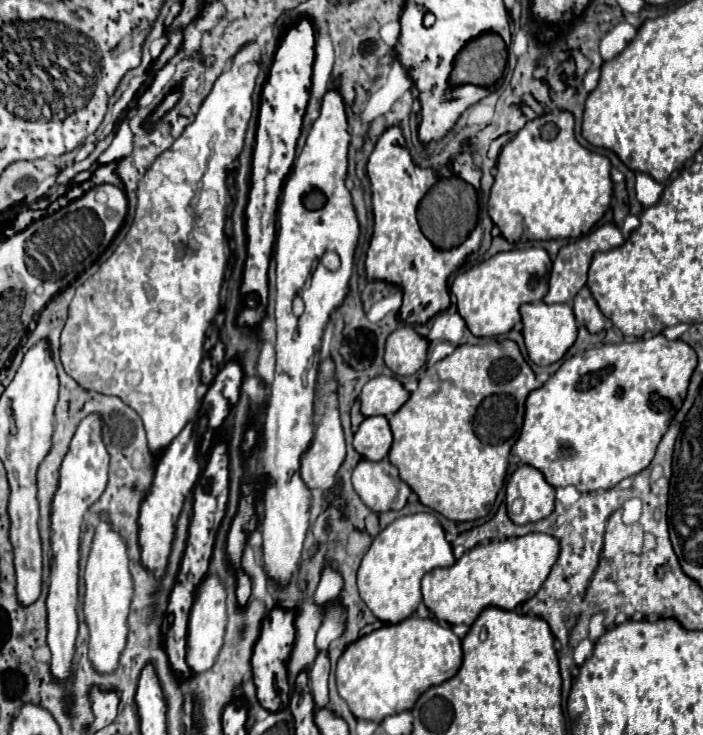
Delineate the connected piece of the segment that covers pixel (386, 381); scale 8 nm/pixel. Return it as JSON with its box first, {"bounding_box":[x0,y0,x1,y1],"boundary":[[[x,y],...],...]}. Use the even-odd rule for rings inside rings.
{"bounding_box":[360,376,408,418],"boundary":[[[376,376],[366,382],[360,394],[360,412],[364,418],[390,416],[408,400],[404,386],[392,376]]]}

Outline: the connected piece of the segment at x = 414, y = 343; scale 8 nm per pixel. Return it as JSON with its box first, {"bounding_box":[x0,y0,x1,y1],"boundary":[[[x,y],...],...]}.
{"bounding_box":[384,326,428,376],"boundary":[[[412,326],[394,330],[386,340],[384,362],[394,376],[410,376],[426,362],[428,340],[418,336]]]}

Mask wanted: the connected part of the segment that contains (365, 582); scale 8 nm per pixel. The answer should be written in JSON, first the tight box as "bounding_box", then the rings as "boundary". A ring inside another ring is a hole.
{"bounding_box":[358,512,456,624],"boundary":[[[420,512],[420,514],[410,514],[410,516],[400,516],[396,518],[392,524],[388,524],[374,540],[372,546],[368,548],[368,552],[362,558],[362,564],[358,568],[358,590],[360,590],[360,598],[364,598],[366,606],[372,610],[372,614],[382,620],[384,624],[398,624],[404,618],[408,618],[418,604],[422,602],[422,594],[420,594],[420,580],[426,572],[438,568],[438,566],[452,566],[456,562],[454,554],[452,554],[452,546],[450,542],[446,542],[444,538],[444,530],[440,526],[440,522],[436,520],[434,514],[430,512]]]}

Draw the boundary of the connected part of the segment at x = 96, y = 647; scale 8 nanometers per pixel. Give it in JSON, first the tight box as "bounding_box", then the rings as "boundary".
{"bounding_box":[84,514,132,672],"boundary":[[[100,514],[100,524],[94,534],[90,558],[86,564],[86,596],[84,596],[84,614],[90,628],[90,660],[98,672],[112,672],[118,666],[118,656],[126,644],[126,616],[132,598],[132,578],[128,572],[128,554],[126,544],[110,528],[104,514]]]}

